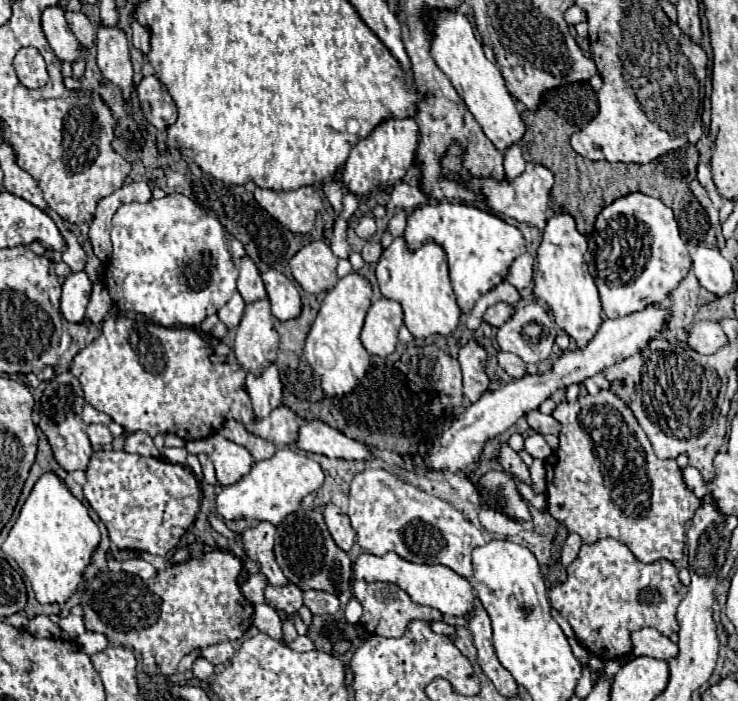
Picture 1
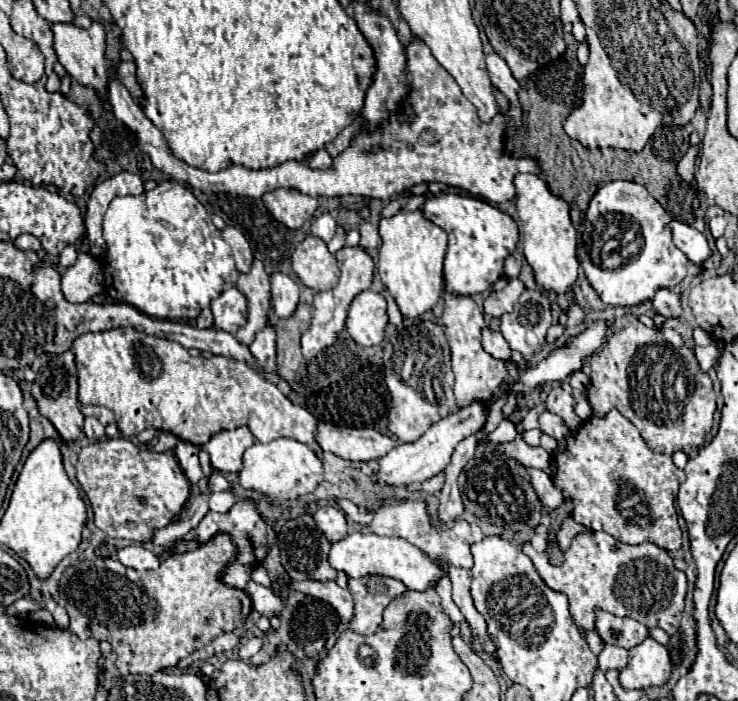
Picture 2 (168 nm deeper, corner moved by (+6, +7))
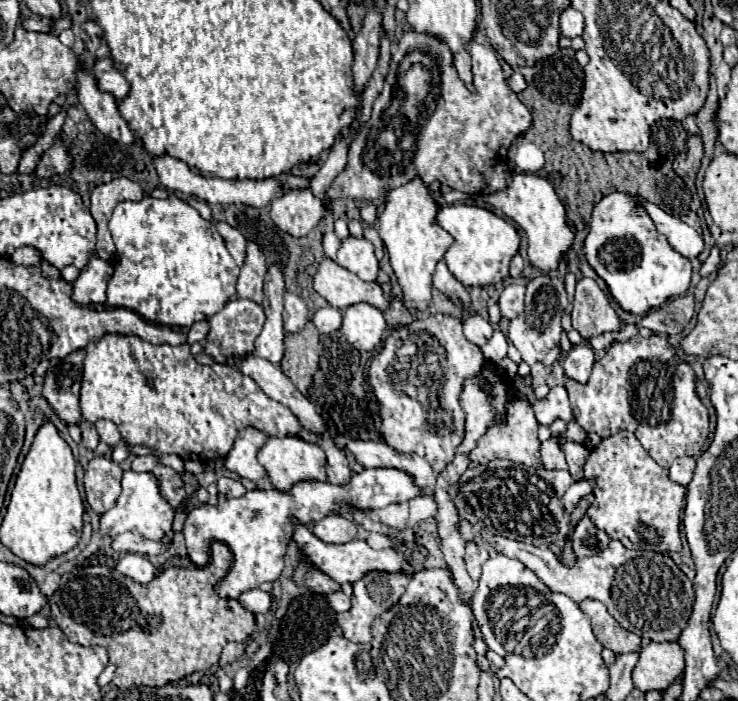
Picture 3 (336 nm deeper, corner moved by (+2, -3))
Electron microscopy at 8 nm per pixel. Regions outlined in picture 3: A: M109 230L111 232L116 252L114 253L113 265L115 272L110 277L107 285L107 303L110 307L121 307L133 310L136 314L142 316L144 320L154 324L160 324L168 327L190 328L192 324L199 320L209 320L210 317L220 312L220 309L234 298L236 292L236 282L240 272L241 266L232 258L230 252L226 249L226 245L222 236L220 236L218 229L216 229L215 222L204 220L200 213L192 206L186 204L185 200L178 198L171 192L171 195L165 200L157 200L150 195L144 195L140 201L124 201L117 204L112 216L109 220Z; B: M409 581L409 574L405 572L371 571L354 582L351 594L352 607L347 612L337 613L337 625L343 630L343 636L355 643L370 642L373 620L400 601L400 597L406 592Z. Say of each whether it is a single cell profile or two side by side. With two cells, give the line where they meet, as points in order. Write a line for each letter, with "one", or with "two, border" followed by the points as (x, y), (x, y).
A: one
B: one

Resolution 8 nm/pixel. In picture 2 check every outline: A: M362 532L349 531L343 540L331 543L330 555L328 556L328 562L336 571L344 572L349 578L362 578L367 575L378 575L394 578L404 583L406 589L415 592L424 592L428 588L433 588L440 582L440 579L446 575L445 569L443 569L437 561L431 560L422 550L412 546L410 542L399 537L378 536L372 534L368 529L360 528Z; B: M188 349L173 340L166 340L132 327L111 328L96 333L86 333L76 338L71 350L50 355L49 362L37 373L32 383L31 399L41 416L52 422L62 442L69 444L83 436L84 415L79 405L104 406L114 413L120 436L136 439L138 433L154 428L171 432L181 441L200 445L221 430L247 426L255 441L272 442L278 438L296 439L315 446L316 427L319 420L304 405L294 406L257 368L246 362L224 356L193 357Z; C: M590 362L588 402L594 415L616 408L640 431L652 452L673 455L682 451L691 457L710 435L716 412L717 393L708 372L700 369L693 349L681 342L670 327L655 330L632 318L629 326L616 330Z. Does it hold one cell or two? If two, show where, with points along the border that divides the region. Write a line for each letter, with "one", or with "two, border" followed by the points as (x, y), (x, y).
A: one
B: two, border (71, 349), (77, 375), (77, 399), (80, 403)
C: one

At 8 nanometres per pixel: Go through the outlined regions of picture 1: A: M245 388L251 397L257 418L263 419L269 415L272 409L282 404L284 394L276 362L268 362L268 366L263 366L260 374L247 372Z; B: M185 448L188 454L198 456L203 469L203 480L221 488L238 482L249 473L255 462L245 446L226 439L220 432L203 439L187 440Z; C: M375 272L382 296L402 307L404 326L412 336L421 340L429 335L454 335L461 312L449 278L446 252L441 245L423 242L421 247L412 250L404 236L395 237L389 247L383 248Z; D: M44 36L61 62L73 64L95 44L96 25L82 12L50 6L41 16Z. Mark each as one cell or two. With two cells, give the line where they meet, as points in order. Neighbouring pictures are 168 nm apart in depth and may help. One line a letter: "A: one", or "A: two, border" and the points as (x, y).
A: one
B: two, border (197, 455), (202, 453), (207, 456), (219, 484)
C: one
D: two, border (65, 11), (64, 18), (69, 28), (85, 50)

